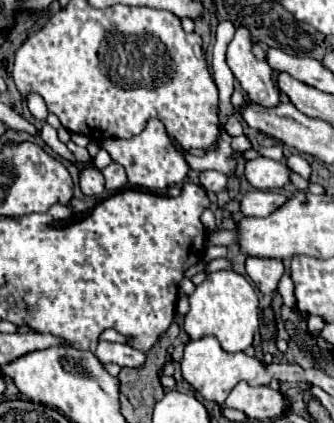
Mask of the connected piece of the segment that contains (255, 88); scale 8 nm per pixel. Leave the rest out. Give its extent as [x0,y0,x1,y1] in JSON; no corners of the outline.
[227,25,279,107]

